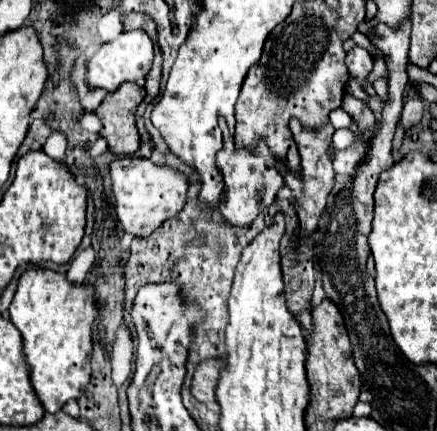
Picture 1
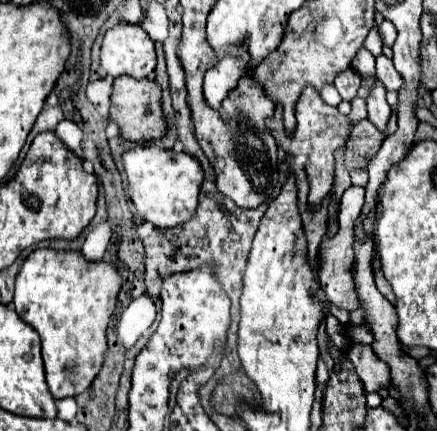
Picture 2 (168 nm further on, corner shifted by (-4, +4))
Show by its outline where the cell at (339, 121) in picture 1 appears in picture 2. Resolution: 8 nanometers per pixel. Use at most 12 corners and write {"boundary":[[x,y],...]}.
{"boundary":[[324,86],[320,90],[322,100],[330,106],[342,102],[334,86]]}

